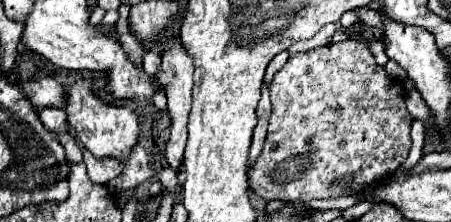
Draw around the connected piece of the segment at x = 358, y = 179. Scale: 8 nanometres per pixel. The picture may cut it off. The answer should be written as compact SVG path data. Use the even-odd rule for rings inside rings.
M346 39L342 43L290 55L272 81L270 99L272 117L268 137L256 165L248 171L252 191L266 201L312 201L354 195L366 185L374 185L388 177L388 173L394 173L408 157L412 115L404 103L404 87L394 81L384 67L376 65L362 41Z

